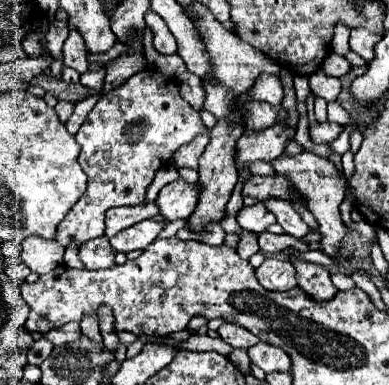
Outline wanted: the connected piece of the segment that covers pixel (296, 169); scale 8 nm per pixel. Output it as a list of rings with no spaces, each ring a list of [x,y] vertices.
[[[303,152],[303,154],[293,156],[293,158],[279,156],[273,162],[273,168],[279,174],[287,176],[297,186],[297,190],[303,194],[303,198],[307,202],[307,208],[315,214],[317,224],[319,224],[319,232],[323,234],[321,252],[325,252],[327,256],[337,256],[339,248],[341,248],[341,238],[347,232],[347,228],[341,220],[341,212],[339,212],[339,204],[345,198],[345,178],[339,174],[339,170],[327,158],[321,158],[313,152]]]

